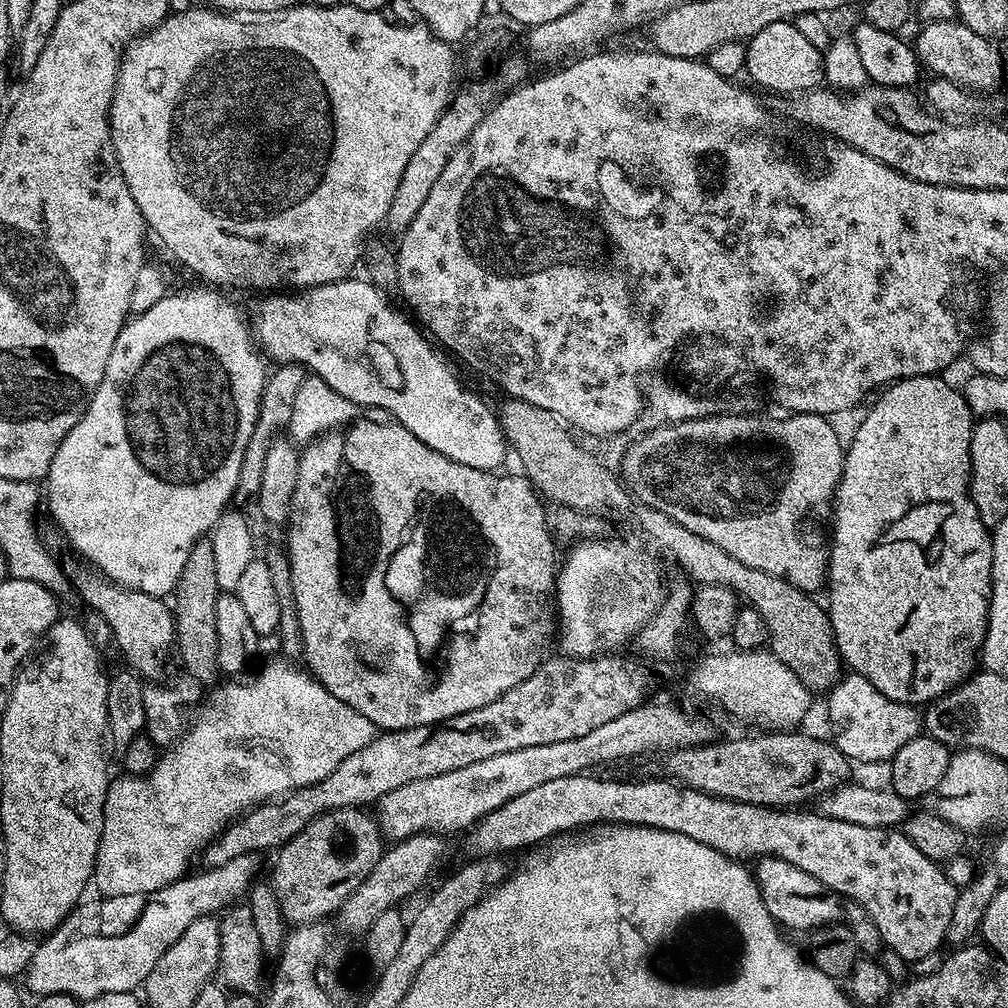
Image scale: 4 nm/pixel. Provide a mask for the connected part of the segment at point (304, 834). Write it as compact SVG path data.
M339 808L316 816L293 840L279 849L272 868L271 888L289 925L315 924L335 913L374 870L386 851L377 817L364 808Z

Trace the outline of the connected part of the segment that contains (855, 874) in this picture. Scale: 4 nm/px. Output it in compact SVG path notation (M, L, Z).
M581 774L578 776L567 776L566 778L554 778L554 782L542 782L542 786L534 786L534 790L526 790L526 794L518 794L518 798L510 798L510 802L506 802L506 806L498 806L498 810L494 810L489 816L483 816L480 821L477 822L476 825L467 833L468 836L468 848L473 853L471 854L476 858L492 858L497 854L504 854L500 852L512 852L515 848L528 848L531 844L540 844L543 840L548 840L551 836L556 836L559 832L568 832L571 828L578 828L580 830L585 829L582 828L586 824L593 824L592 826L598 826L602 823L609 824L639 824L641 828L658 828L661 832L677 832L678 834L682 834L686 838L694 838L698 842L702 842L706 846L710 846L714 850L718 850L722 853L723 856L730 856L733 860L737 862L750 862L755 861L757 858L765 857L765 856L773 856L775 859L784 859L788 863L792 863L794 866L798 867L800 870L804 870L806 874L813 875L814 878L818 878L818 882L822 882L826 887L830 889L830 891L836 893L837 896L841 898L847 898L853 904L860 904L866 910L866 914L870 914L870 918L874 918L874 926L878 926L878 934L880 935L881 941L887 947L893 948L894 951L897 951L898 954L902 956L902 958L909 962L915 962L915 960L924 960L927 958L931 952L936 952L940 948L940 943L943 945L945 943L946 937L948 935L948 927L950 926L950 914L954 914L954 902L956 901L956 893L958 889L955 888L954 885L950 882L950 878L946 878L946 874L944 873L943 867L937 861L931 860L930 858L926 858L926 854L922 854L922 850L918 850L918 846L914 846L914 842L910 842L910 838L904 835L903 831L897 830L896 828L875 828L874 826L854 826L854 822L842 822L838 818L826 818L825 816L820 815L819 811L812 810L812 812L804 812L808 810L781 810L779 808L764 808L760 804L747 804L746 802L738 802L737 800L727 800L726 798L718 798L717 796L711 796L710 794L706 794L705 792L699 792L698 790L694 790L693 788L686 788L683 784L677 784L667 778L659 778L660 780L636 780L634 782L630 780L624 780L622 782L618 780L599 780L596 777L596 774Z

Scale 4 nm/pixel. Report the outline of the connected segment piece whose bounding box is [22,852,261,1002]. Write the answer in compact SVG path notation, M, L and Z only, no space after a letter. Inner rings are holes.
M247 852L238 858L230 858L230 862L222 862L222 866L218 866L217 868L205 867L203 869L204 872L198 873L197 876L195 876L195 874L189 874L185 876L184 879L169 884L168 887L163 888L162 890L154 890L150 894L137 897L137 900L135 901L136 906L132 914L129 916L128 920L118 928L106 928L106 910L102 904L104 902L101 899L98 899L99 901L92 900L89 904L87 904L87 902L77 904L70 915L67 916L53 932L47 933L47 935L37 943L36 949L34 950L34 958L30 962L27 972L25 972L22 977L23 983L28 983L29 990L34 994L33 997L39 998L41 996L49 996L50 994L66 994L67 996L75 998L77 1002L98 998L100 995L104 994L122 994L123 992L135 993L137 989L143 985L144 981L148 979L150 970L154 970L158 958L162 958L162 954L165 950L172 946L174 942L182 936L182 933L186 930L186 926L190 926L190 922L194 922L203 916L216 916L217 914L223 913L229 906L243 901L245 897L249 895L249 889L252 888L258 880L258 877L256 877L256 871L260 868L260 858L259 855Z

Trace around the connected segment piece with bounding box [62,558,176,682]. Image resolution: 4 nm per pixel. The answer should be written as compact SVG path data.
M72 558L68 565L63 565L62 571L68 577L68 583L74 592L76 588L77 594L108 623L108 628L116 639L116 648L128 663L125 665L145 681L159 681L156 679L160 676L160 660L173 655L176 643L173 609L167 603L164 605L165 601L161 597L124 588L79 559Z

